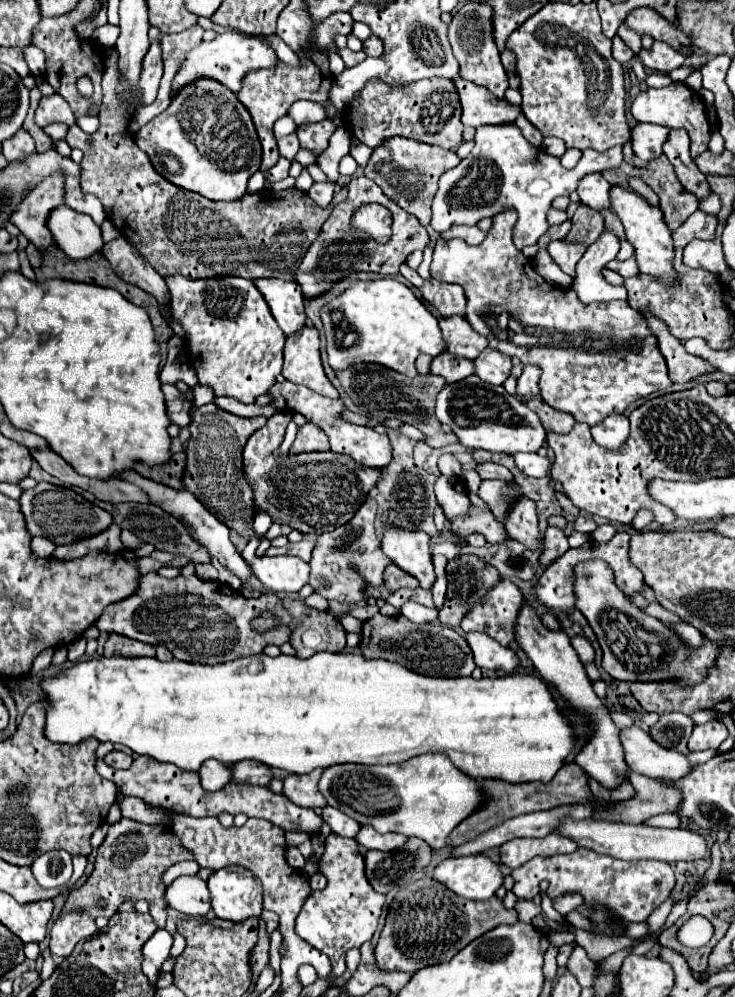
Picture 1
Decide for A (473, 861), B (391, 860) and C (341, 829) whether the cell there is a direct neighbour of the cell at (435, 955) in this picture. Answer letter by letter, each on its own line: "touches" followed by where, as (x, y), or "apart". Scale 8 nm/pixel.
A: touches (456, 892)
B: touches (405, 884)
C: apart

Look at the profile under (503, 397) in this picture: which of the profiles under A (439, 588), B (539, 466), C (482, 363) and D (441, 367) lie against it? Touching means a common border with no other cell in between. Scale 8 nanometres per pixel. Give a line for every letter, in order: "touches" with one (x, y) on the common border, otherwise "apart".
A: apart
B: touches (524, 452)
C: touches (485, 382)
D: touches (460, 381)

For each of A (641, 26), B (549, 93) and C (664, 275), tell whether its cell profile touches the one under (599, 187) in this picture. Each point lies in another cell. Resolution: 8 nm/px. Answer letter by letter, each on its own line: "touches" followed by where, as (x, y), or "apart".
A: apart
B: apart
C: touches (609, 197)

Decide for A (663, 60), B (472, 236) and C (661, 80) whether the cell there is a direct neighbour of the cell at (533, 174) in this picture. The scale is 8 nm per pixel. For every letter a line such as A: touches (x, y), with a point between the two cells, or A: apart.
A: apart
B: touches (458, 225)
C: apart

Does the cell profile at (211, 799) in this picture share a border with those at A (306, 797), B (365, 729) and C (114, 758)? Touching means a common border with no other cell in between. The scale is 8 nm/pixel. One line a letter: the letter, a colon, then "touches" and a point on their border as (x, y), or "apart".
A: touches (296, 804)
B: touches (167, 763)
C: touches (120, 768)

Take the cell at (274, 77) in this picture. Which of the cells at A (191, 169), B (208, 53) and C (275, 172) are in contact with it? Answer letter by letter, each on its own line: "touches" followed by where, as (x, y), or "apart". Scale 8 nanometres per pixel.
A: touches (254, 127)
B: touches (253, 70)
C: touches (272, 166)

